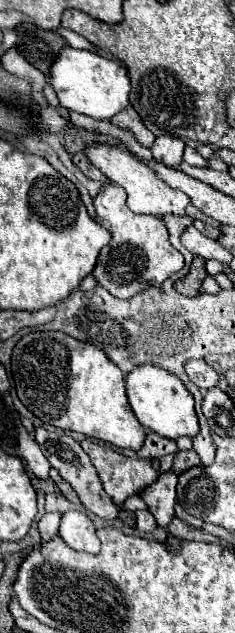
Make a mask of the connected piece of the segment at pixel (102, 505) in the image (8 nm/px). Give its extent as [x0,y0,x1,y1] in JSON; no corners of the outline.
[34,427,146,519]

